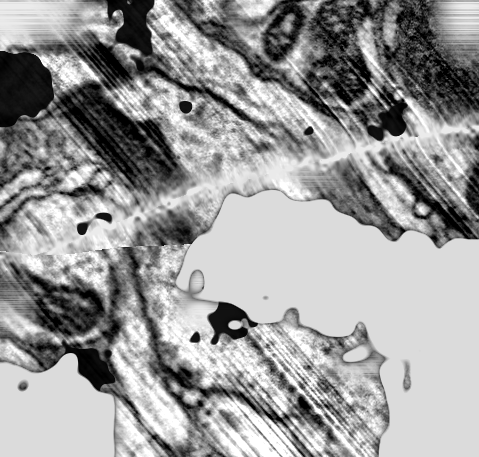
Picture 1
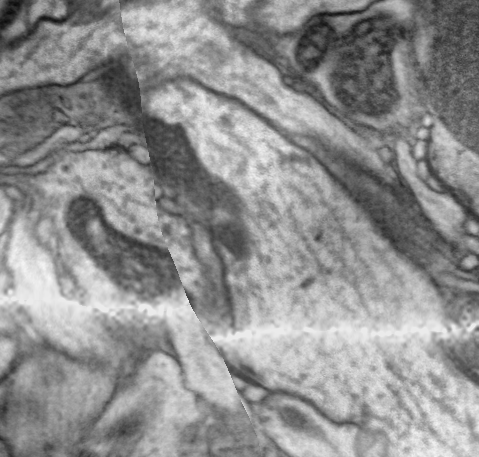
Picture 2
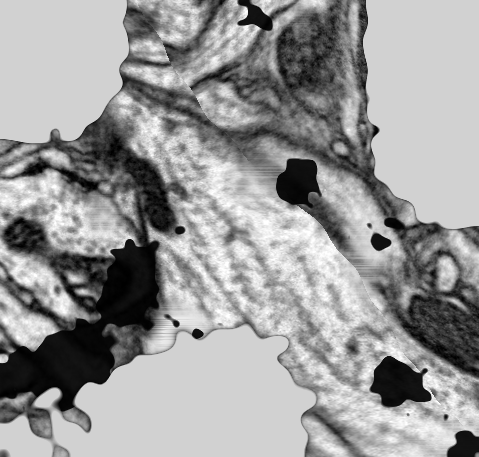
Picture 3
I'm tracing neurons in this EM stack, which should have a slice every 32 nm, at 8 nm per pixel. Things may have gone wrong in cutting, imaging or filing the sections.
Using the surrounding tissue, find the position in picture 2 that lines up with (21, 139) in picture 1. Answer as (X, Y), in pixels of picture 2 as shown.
(57, 100)

